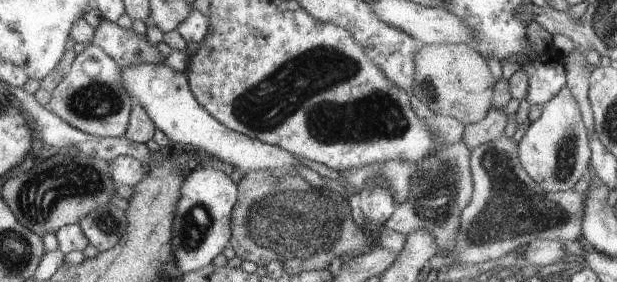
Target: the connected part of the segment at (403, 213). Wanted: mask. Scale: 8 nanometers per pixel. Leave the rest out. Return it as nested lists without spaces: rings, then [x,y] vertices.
[[[462,142],[441,144],[434,154],[420,162],[415,162],[424,172],[421,183],[410,189],[409,197],[398,205],[396,212],[386,221],[384,228],[409,235],[415,230],[425,230],[432,234],[440,254],[448,254],[454,249],[460,230],[460,215],[471,201],[474,190],[470,170],[470,149]]]

